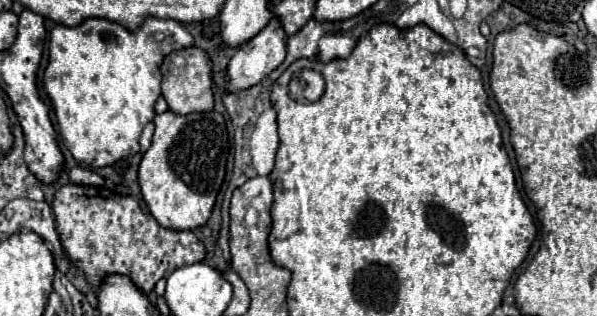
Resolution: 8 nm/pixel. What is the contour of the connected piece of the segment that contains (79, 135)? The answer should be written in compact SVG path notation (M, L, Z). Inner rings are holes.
M153 16L145 18L145 22L137 30L127 30L121 24L103 18L87 18L73 28L57 24L49 34L49 64L43 84L53 102L63 144L73 154L73 158L95 170L135 156L139 152L139 136L145 124L153 120L153 106L161 96L159 68L165 58L165 48L167 54L171 54L173 50L183 50L189 46L193 46L193 36L181 22L161 20ZM157 32L165 34L163 42L153 40L153 34Z

